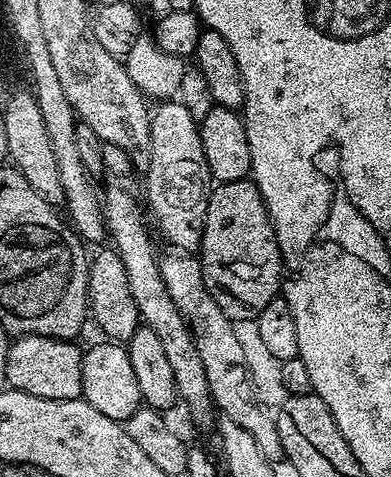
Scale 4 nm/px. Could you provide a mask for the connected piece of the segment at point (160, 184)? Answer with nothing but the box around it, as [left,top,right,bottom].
[145,102,211,254]

